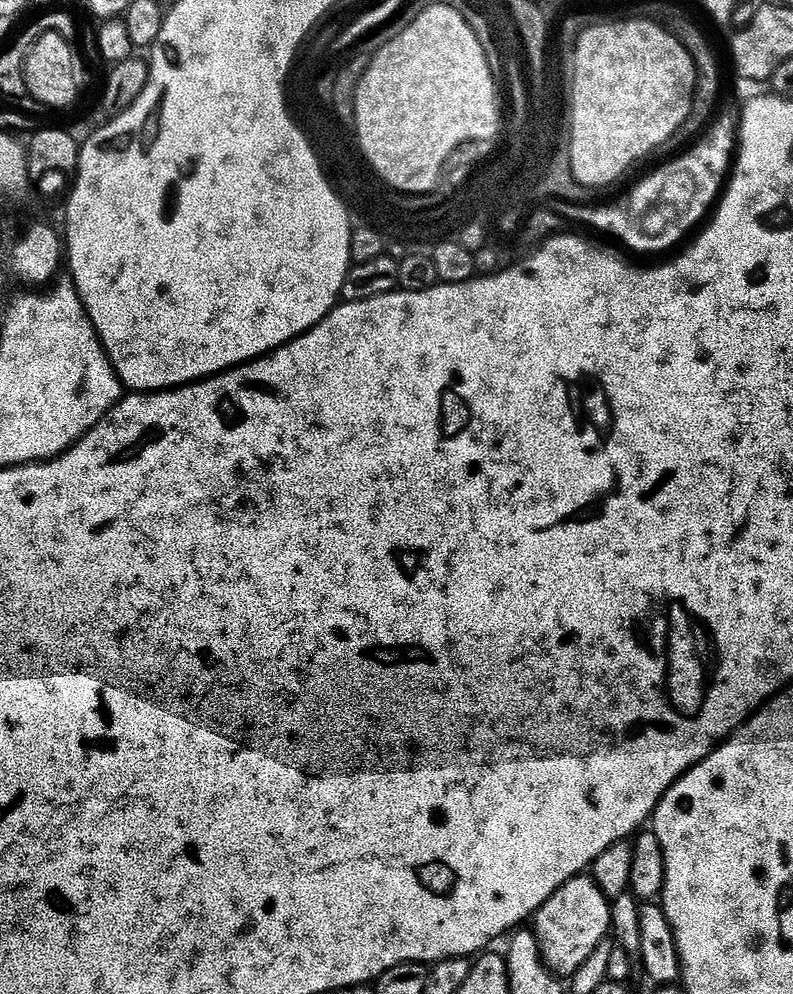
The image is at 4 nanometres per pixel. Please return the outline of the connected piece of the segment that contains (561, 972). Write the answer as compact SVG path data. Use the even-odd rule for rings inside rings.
M581 874L570 878L543 904L534 917L536 942L545 966L554 976L571 978L578 966L594 954L601 942L609 939L611 926L611 903L602 894L591 875Z

